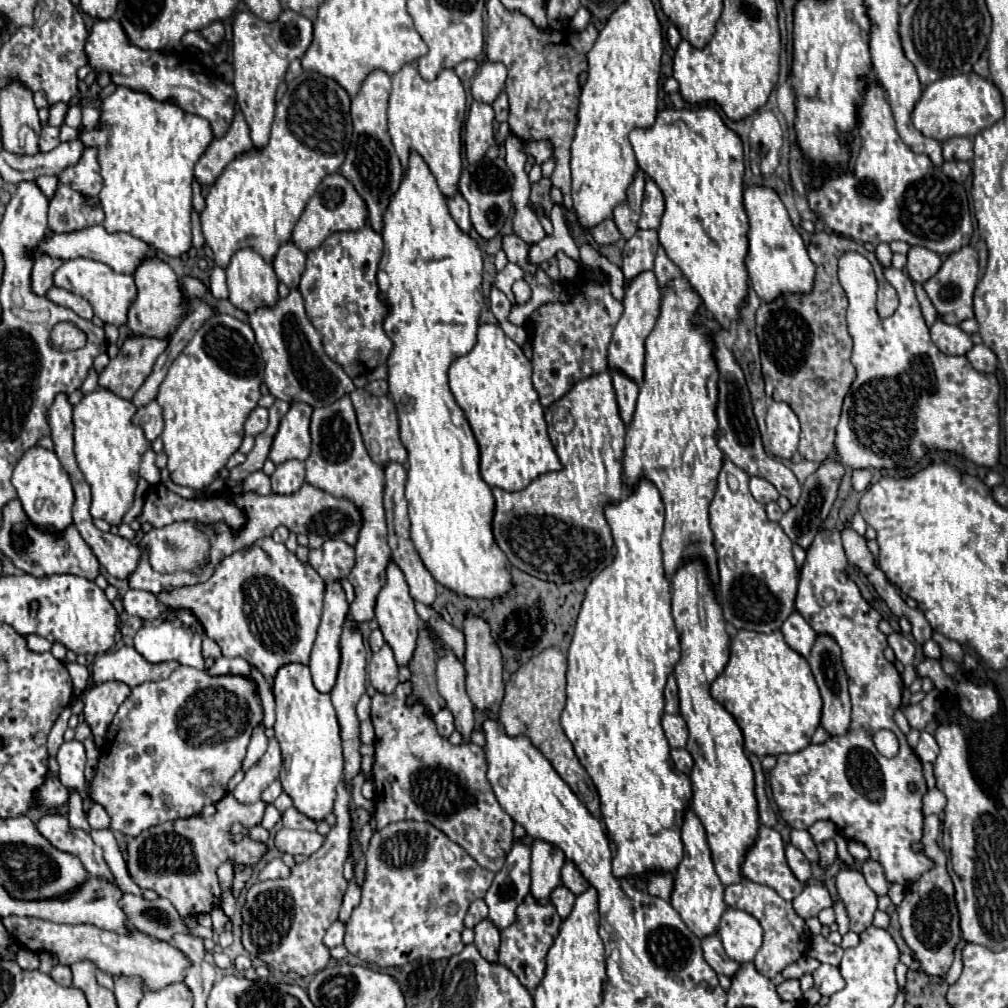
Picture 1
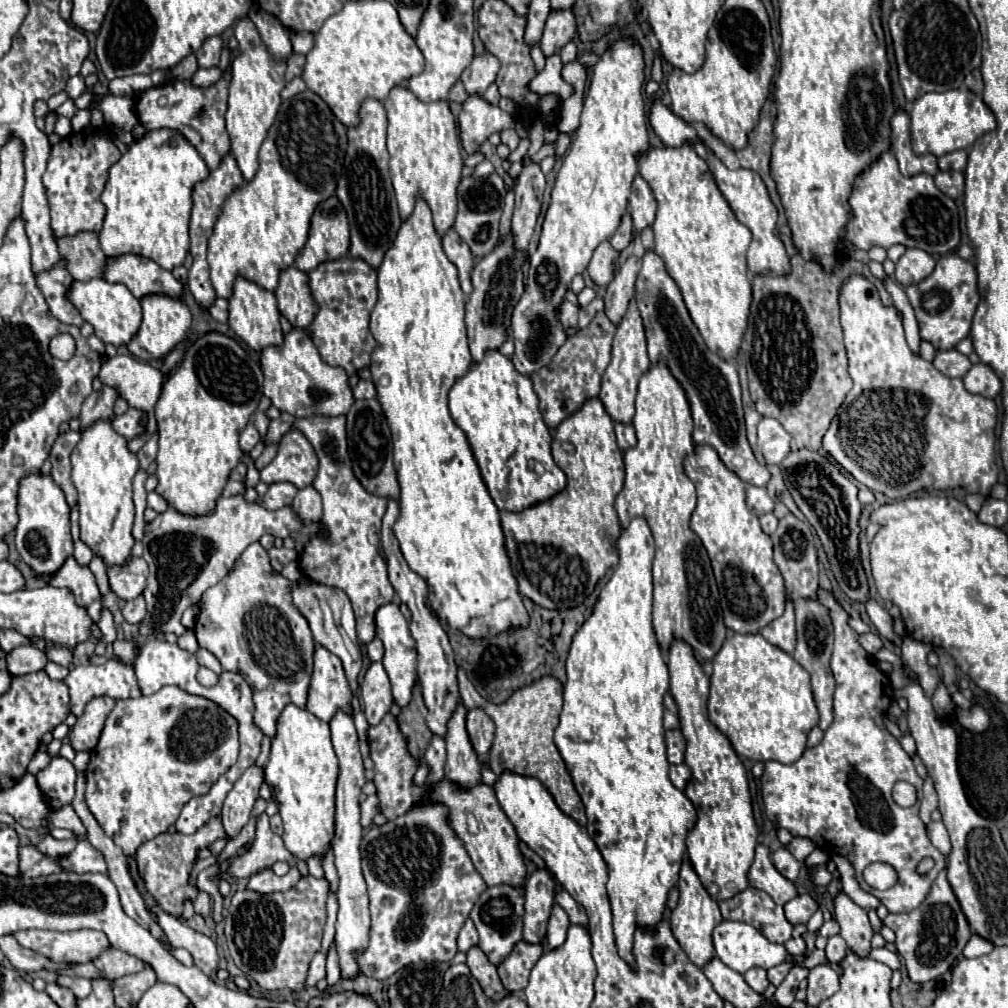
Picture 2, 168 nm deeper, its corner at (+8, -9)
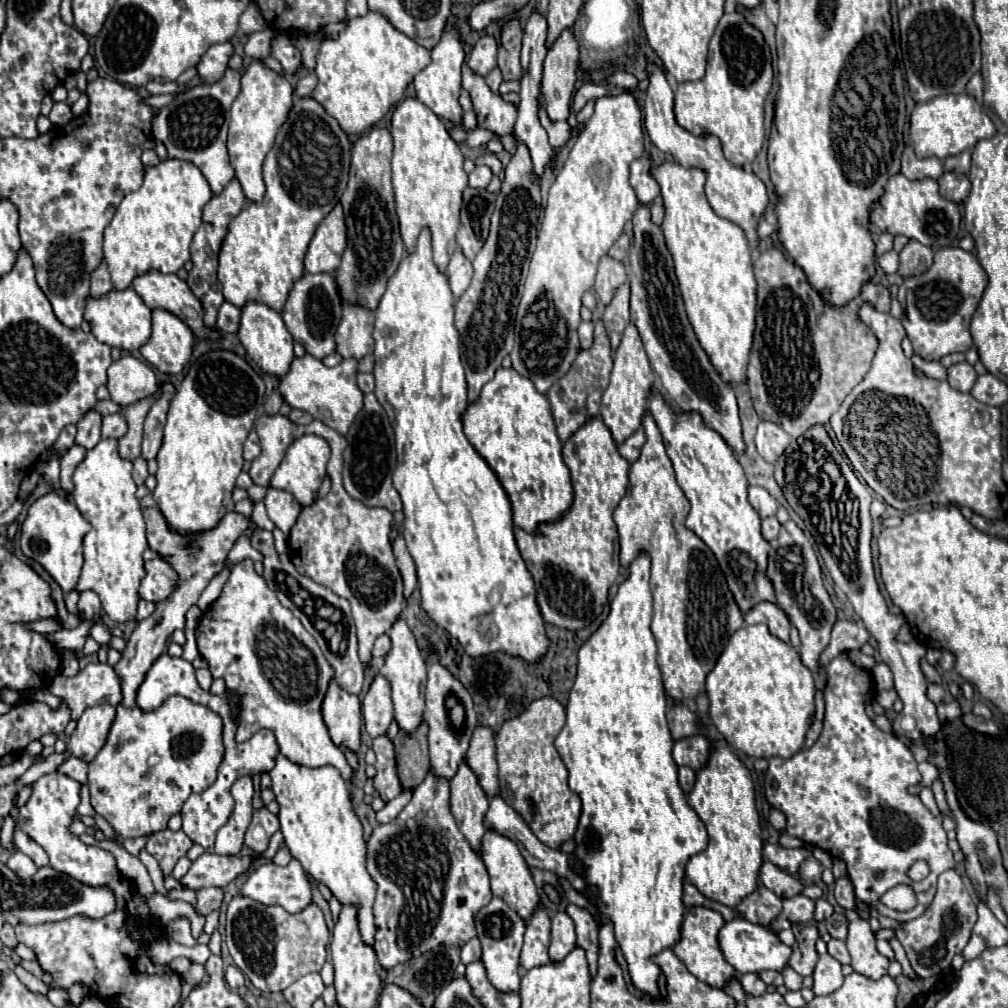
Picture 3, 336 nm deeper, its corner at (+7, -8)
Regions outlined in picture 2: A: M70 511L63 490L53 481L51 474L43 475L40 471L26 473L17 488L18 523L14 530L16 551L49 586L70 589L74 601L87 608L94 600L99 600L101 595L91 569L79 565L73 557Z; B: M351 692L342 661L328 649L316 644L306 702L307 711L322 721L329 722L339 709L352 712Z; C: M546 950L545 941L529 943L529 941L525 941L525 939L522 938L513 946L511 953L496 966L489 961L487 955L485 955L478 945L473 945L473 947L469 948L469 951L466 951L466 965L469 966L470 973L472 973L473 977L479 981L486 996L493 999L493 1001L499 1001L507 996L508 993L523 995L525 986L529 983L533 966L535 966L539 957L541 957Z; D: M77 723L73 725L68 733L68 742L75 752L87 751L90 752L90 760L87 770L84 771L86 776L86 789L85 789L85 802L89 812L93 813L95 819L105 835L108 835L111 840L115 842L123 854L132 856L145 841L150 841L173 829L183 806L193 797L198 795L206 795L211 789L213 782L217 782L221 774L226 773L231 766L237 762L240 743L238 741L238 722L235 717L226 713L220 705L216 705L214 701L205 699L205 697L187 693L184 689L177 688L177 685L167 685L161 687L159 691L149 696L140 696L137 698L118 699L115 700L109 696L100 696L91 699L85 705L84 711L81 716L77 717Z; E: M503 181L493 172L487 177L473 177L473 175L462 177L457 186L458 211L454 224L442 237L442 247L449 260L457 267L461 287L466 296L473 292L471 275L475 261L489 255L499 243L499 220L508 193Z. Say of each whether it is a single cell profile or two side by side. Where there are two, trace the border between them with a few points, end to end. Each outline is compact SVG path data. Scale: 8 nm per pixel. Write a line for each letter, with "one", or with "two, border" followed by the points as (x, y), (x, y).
A: two, border (72, 554), (53, 572), (40, 574)
B: one
C: two, border (496, 966), (500, 983), (508, 992)
D: two, border (116, 700), (114, 707), (105, 719), (98, 741), (90, 752)
E: two, border (452, 225), (457, 235), (468, 246), (470, 253), (476, 259)

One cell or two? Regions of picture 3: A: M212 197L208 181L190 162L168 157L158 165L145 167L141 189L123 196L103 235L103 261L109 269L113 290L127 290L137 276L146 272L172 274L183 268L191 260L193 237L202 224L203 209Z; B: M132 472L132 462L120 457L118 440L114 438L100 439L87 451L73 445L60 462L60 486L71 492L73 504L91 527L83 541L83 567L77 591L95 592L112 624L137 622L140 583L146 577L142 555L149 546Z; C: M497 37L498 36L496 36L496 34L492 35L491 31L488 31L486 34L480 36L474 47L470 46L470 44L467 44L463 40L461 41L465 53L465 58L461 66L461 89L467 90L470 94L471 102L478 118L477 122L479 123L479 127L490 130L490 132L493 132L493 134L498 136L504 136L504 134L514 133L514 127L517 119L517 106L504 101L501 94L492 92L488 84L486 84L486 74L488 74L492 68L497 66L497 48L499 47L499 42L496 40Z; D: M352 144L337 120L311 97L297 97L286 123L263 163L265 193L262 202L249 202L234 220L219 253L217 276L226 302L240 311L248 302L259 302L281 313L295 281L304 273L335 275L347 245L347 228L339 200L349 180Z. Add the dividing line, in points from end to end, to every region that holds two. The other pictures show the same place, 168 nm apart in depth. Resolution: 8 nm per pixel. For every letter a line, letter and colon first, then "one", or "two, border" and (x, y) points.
A: one
B: two, border (86, 451), (82, 461), (72, 474), (72, 491)
C: two, border (473, 47), (468, 54), (469, 58), (466, 63), (473, 71), (484, 76)
D: two, border (338, 203), (316, 226), (303, 258), (305, 272)

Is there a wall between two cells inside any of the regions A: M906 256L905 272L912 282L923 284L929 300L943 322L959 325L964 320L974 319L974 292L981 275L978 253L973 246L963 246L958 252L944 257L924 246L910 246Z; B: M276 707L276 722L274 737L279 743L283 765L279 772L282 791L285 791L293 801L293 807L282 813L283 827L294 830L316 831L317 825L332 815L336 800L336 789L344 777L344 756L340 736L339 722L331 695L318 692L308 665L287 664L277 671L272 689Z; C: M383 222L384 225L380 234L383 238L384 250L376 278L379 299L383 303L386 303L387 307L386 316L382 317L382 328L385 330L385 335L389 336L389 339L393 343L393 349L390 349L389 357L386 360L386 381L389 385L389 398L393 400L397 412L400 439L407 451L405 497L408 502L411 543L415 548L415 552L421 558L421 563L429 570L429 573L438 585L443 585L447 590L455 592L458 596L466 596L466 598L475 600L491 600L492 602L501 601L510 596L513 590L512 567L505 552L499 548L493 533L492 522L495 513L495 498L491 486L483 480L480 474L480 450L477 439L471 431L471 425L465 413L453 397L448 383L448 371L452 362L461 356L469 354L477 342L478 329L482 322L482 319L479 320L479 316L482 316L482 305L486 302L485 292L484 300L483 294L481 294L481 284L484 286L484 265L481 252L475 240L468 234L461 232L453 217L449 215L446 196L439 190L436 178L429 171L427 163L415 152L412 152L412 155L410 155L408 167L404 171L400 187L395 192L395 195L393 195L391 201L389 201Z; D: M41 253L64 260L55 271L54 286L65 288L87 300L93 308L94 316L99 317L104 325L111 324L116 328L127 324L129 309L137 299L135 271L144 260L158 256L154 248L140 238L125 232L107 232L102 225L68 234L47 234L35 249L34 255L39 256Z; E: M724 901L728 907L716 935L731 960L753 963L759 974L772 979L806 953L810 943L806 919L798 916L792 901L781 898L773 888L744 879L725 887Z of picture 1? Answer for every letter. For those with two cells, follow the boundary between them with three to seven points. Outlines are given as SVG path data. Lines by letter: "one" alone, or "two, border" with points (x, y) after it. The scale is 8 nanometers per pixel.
A: two, border (944, 257), (937, 271), (923, 284)
B: two, border (293, 807), (305, 816), (317, 824)
C: one
D: two, border (64, 260), (74, 257), (89, 257), (106, 263), (116, 271), (133, 277)
E: two, border (728, 907), (735, 907), (750, 913), (762, 927), (762, 943), (756, 951), (753, 962)

